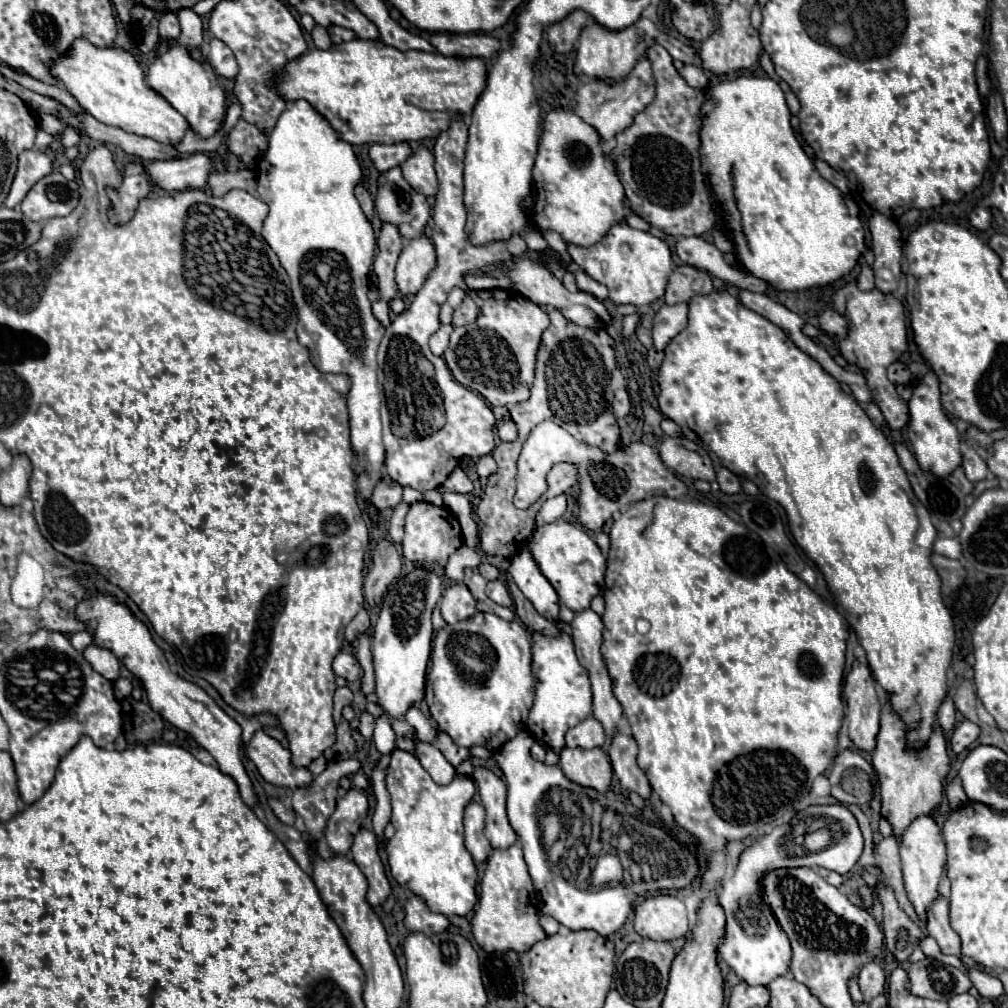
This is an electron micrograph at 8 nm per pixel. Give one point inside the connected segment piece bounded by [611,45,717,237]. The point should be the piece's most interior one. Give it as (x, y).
(657, 159)

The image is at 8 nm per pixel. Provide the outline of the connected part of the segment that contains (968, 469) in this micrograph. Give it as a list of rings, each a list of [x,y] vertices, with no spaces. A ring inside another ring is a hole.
[[[973,447],[963,451],[963,469],[965,469],[967,479],[973,483],[985,479],[985,475],[987,475],[987,463],[977,455],[977,451]]]

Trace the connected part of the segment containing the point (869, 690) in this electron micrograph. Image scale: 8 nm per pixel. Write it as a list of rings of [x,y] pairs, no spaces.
[[[859,659],[845,677],[843,695],[847,699],[849,737],[859,749],[873,751],[879,733],[879,695],[869,667]]]

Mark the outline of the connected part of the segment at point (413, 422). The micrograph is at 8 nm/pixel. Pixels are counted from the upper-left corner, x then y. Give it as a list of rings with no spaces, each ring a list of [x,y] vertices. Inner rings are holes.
[[[453,121],[449,131],[439,133],[433,153],[435,153],[435,171],[439,179],[439,191],[435,197],[433,207],[433,245],[437,253],[437,267],[429,273],[425,285],[417,291],[413,303],[393,319],[393,323],[385,329],[385,335],[381,339],[379,351],[377,351],[377,363],[379,363],[379,383],[383,391],[381,401],[381,421],[383,421],[383,445],[385,445],[385,467],[387,473],[401,485],[411,485],[413,489],[425,493],[429,489],[439,487],[447,475],[457,467],[457,463],[463,457],[479,459],[483,455],[489,455],[495,447],[495,415],[487,401],[459,385],[459,381],[453,379],[451,371],[447,369],[447,363],[443,357],[435,357],[429,349],[429,337],[439,329],[439,309],[447,301],[451,289],[461,287],[467,289],[463,275],[485,271],[487,267],[493,269],[501,263],[507,263],[513,259],[513,255],[507,251],[503,241],[495,241],[483,247],[473,247],[467,243],[465,235],[465,207],[463,207],[463,157],[467,149],[467,123]]]

